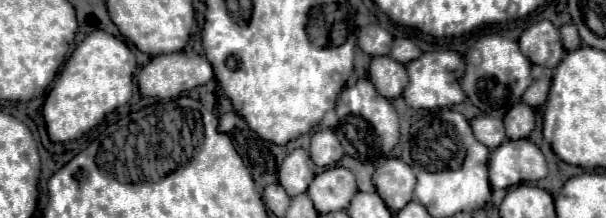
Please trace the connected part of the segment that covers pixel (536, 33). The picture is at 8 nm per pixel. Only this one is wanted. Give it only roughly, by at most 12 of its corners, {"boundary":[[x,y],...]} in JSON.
{"boundary":[[550,20],[520,36],[522,54],[538,66],[556,68],[566,50]]}

